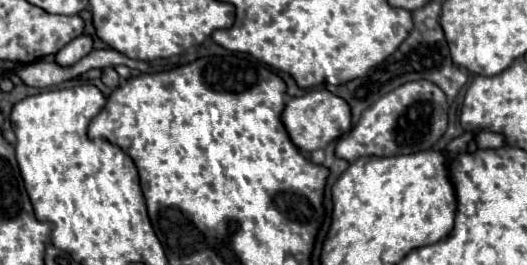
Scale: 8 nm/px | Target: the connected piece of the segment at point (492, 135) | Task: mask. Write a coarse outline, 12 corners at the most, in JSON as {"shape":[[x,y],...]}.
{"shape":[[479,132],[479,148],[501,148],[507,142],[497,132]]}

